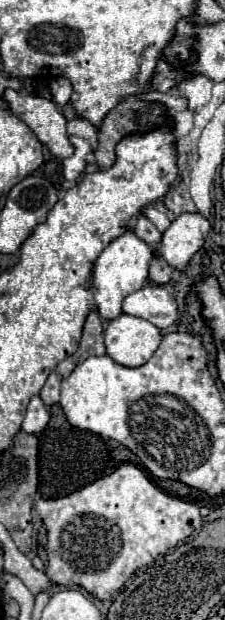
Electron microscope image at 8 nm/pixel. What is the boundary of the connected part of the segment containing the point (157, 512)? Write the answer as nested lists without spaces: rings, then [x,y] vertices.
[[[121,464],[113,474],[55,500],[39,500],[35,510],[49,530],[47,578],[59,586],[81,586],[107,600],[137,568],[175,548],[203,526],[199,506],[155,485],[134,464]]]

